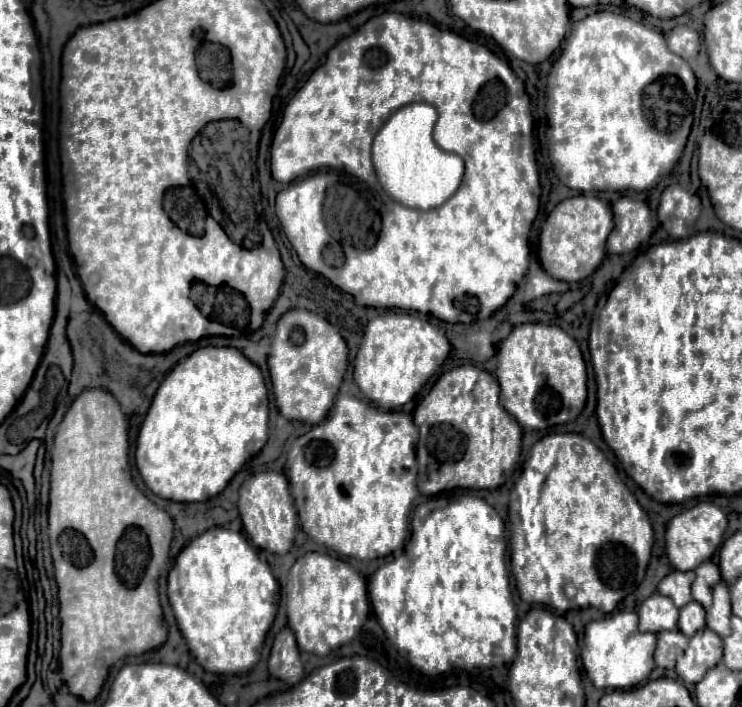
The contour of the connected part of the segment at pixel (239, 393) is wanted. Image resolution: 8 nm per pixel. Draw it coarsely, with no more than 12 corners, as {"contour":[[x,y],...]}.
{"contour":[[232,347],[178,362],[136,442],[144,484],[220,494],[268,440],[268,390]]}

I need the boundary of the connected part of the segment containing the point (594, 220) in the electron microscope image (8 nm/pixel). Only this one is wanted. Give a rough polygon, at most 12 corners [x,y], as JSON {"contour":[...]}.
{"contour":[[596,196],[562,200],[540,232],[548,276],[576,282],[604,258],[614,218]]}

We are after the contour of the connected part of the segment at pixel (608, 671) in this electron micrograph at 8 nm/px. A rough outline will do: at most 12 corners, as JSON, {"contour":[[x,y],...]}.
{"contour":[[634,612],[590,622],[582,664],[596,688],[632,688],[656,634]]}

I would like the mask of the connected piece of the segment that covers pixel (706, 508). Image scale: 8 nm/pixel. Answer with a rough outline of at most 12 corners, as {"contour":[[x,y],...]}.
{"contour":[[712,502],[674,516],[670,564],[688,572],[724,540],[726,514]]}

